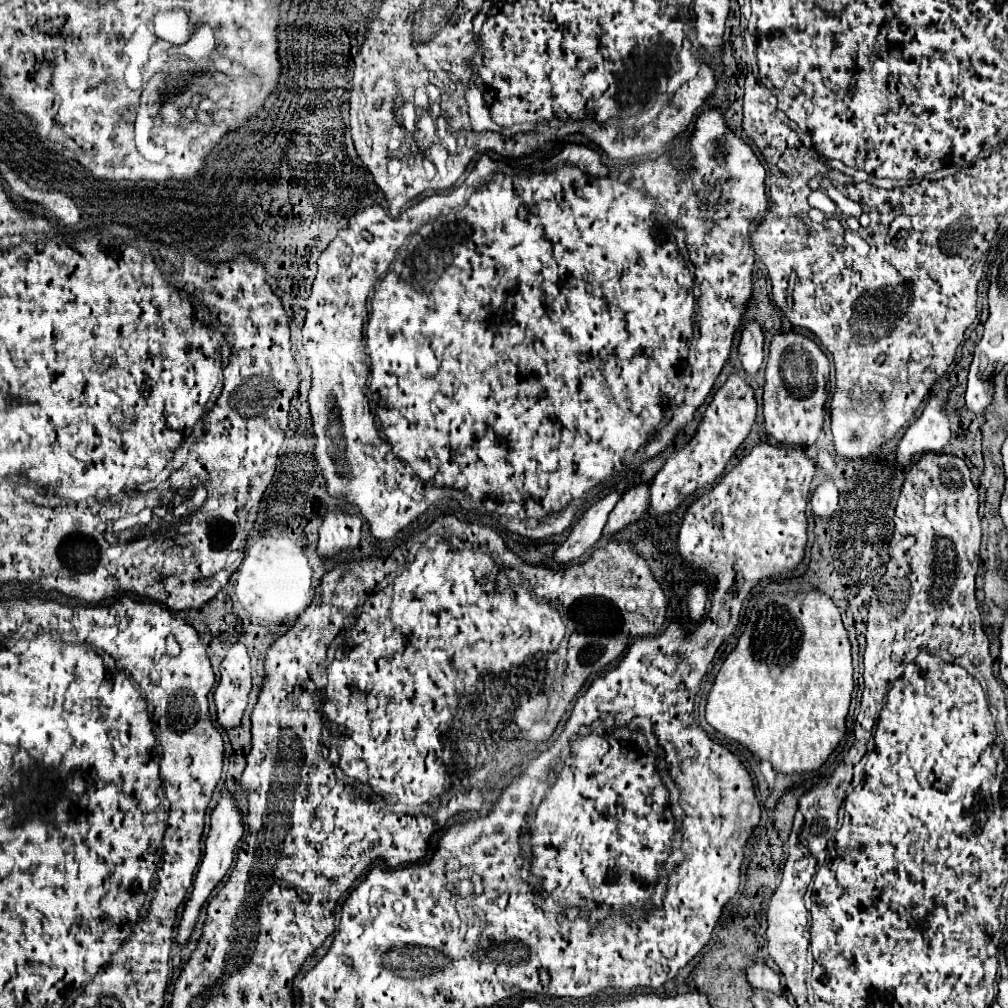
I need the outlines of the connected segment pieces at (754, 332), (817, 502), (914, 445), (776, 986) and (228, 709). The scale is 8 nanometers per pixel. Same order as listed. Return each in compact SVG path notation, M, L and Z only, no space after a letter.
M748 320L742 328L742 340L740 340L738 352L740 352L744 370L750 374L756 374L758 368L762 366L762 360L764 360L762 342L764 342L764 336L762 336L760 324L756 320Z
M822 482L814 494L812 494L812 510L816 516L830 520L832 514L838 510L838 490L834 486L834 482Z
M948 392L932 396L920 418L906 430L904 438L896 448L896 456L902 466L906 466L914 454L942 452L944 446L950 442L952 430L948 416L942 410L946 404L946 396Z
M760 962L750 964L746 968L746 978L748 978L750 986L756 988L756 990L768 990L768 992L774 992L774 994L782 992L782 988L780 988L780 974L774 972L766 964L760 964Z
M236 642L220 664L220 682L214 690L214 704L222 728L236 728L248 704L252 688L250 658L242 642Z

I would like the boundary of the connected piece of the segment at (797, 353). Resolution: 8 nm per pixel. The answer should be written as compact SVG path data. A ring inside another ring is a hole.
M776 334L770 342L764 368L764 424L780 444L814 444L824 424L824 402L828 398L828 358L820 346L804 334Z

